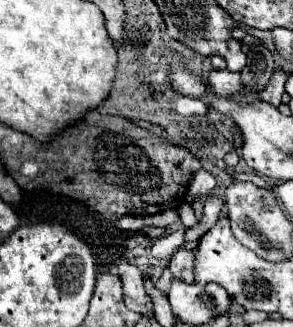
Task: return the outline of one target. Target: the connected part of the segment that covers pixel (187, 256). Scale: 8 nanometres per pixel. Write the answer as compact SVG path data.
M177 249L169 261L169 269L173 277L183 281L193 281L193 263L195 263L195 249Z

